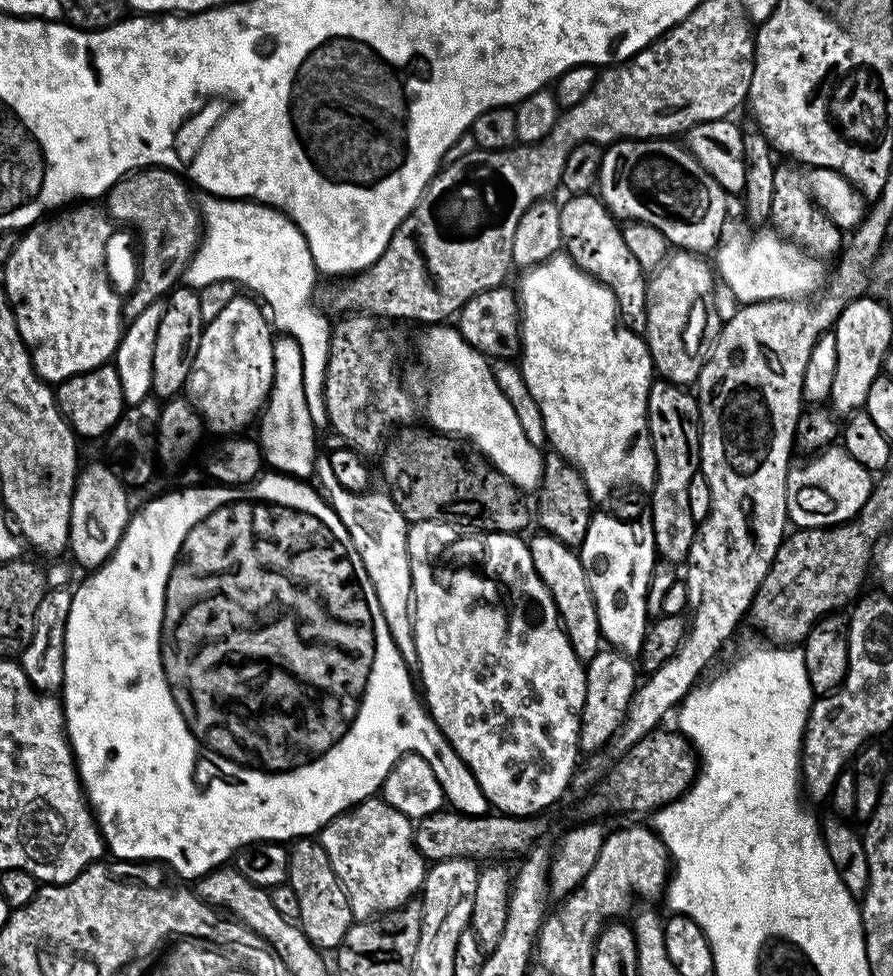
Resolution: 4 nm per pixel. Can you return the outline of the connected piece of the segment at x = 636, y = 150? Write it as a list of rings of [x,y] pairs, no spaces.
[[[657,138],[655,140],[617,140],[603,149],[600,158],[600,174],[598,177],[598,195],[609,209],[616,210],[616,207],[625,208],[629,212],[629,217],[642,220],[646,224],[652,224],[667,238],[677,249],[686,252],[695,252],[697,254],[708,254],[715,249],[718,241],[721,239],[722,233],[725,231],[724,219],[728,216],[728,200],[729,193],[722,190],[722,186],[718,186],[718,182],[712,175],[708,173],[698,162],[698,158],[694,158],[694,154],[683,143],[675,144],[677,141],[672,138]]]

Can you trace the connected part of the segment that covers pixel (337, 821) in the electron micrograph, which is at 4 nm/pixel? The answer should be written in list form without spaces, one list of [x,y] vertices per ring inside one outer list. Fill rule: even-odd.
[[[369,798],[355,808],[341,812],[329,824],[324,825],[318,839],[324,845],[330,866],[334,866],[336,876],[348,894],[353,917],[371,917],[371,912],[376,912],[379,908],[401,909],[413,899],[412,892],[419,893],[424,887],[426,860],[416,847],[414,822],[406,814],[402,814],[402,810],[394,810],[394,806],[387,804],[383,798]]]

